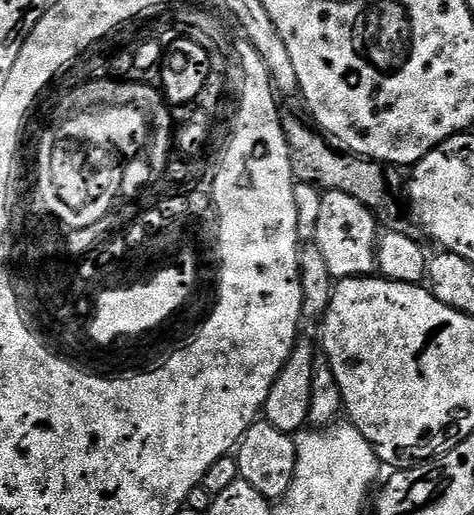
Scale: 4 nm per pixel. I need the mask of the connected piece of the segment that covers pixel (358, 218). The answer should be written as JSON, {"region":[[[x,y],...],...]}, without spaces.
{"region":[[[327,190],[322,193],[319,204],[319,224],[315,241],[319,252],[327,259],[327,268],[335,280],[369,276],[378,269],[377,245],[379,223],[369,209],[359,200],[343,192]]]}

